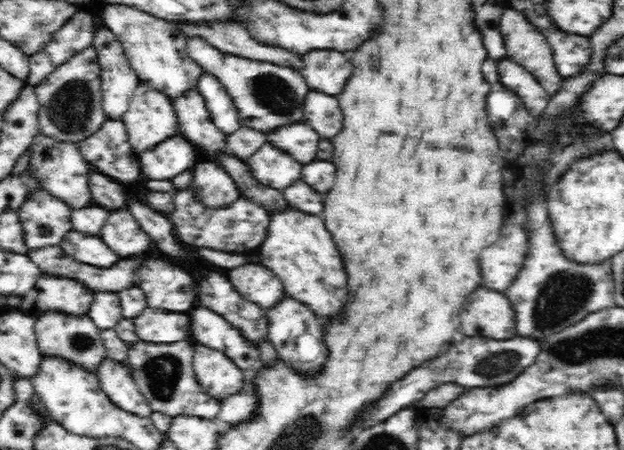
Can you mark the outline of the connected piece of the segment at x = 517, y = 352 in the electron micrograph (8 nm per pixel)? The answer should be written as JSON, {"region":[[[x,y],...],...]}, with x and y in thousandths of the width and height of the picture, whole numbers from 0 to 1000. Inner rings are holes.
{"region":[[[744,749],[734,767],[721,771],[718,784],[696,798],[686,816],[660,820],[644,847],[638,847],[638,856],[625,864],[625,882],[619,882],[619,891],[612,891],[606,909],[599,909],[599,927],[593,927],[593,944],[599,944],[599,936],[619,936],[625,918],[638,918],[638,909],[663,891],[673,891],[679,873],[702,860],[705,851],[728,847],[734,856],[753,862],[785,860],[785,856],[804,856],[811,847],[821,847],[824,838],[830,838],[830,829],[837,829],[840,816],[849,816],[856,807],[856,793],[867,778],[865,767],[865,756],[846,749],[824,749],[811,758],[772,758],[772,749]]]}

